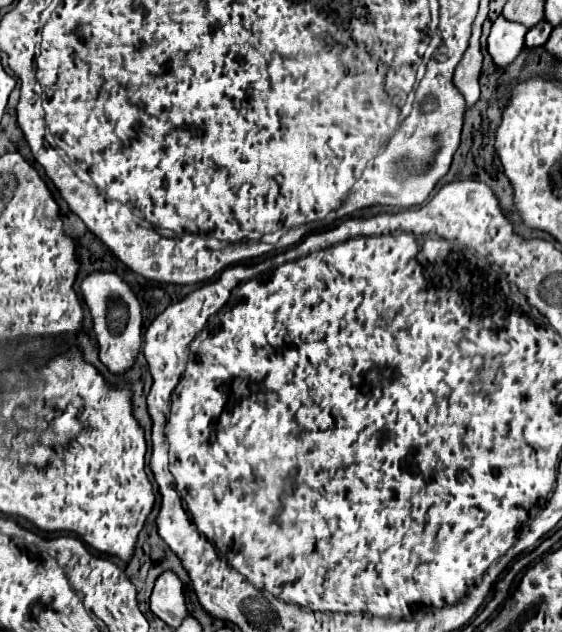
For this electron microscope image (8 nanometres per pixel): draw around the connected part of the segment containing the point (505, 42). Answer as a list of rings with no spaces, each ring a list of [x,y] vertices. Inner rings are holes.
[[[498,18],[488,36],[488,54],[498,70],[506,68],[516,60],[520,50],[524,48],[524,26],[514,26],[514,22],[506,22],[506,18]]]

